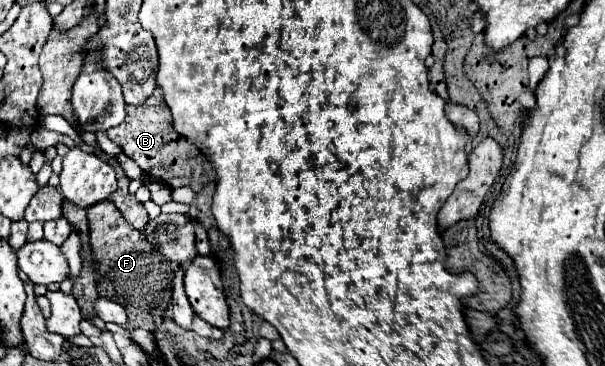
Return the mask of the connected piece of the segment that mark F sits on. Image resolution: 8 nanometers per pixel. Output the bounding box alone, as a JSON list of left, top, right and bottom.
[88,202,172,332]

